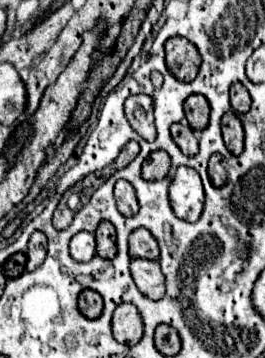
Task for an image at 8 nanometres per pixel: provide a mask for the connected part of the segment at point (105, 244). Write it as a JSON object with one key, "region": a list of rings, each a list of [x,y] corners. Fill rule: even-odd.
{"region":[[[100,222],[96,228],[96,254],[100,258],[116,256],[116,228],[110,222]]]}

